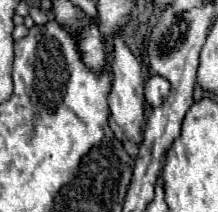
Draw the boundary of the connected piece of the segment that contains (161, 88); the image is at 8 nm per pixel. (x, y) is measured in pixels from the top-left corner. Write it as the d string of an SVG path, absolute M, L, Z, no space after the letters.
M150 76L148 82L146 82L146 102L150 106L160 106L166 98L168 98L168 92L170 92L170 84L164 76Z

